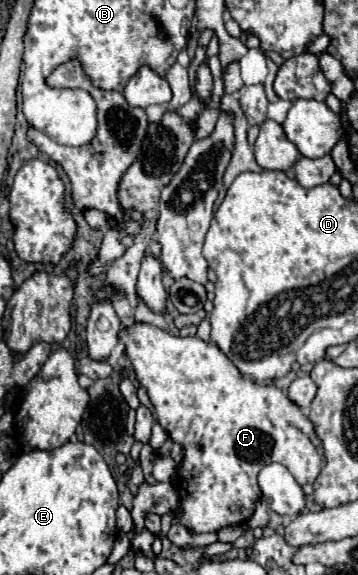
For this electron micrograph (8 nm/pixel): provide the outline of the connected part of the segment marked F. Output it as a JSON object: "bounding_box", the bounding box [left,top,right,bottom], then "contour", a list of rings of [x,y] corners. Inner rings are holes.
{"bounding_box":[120,322,324,532],"contour":[[[134,322],[122,328],[120,342],[124,344],[124,354],[130,360],[138,382],[148,390],[150,402],[156,406],[156,420],[172,440],[184,446],[184,460],[174,476],[174,488],[180,494],[176,522],[194,532],[218,532],[230,524],[244,524],[252,516],[254,504],[260,498],[256,472],[266,464],[284,464],[300,486],[312,484],[320,474],[324,456],[308,416],[276,386],[256,384],[242,376],[212,342],[202,342],[196,336],[180,338],[148,322]]]}

